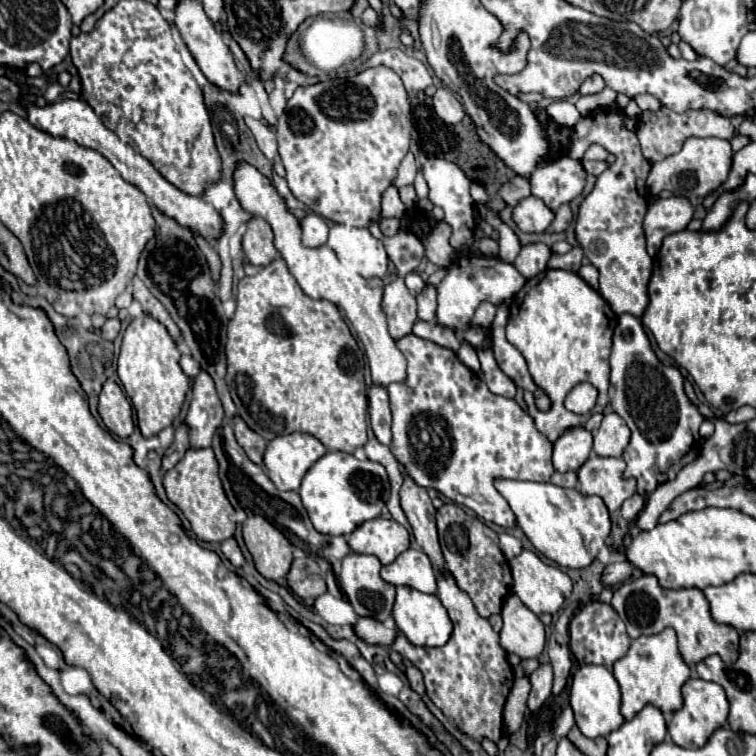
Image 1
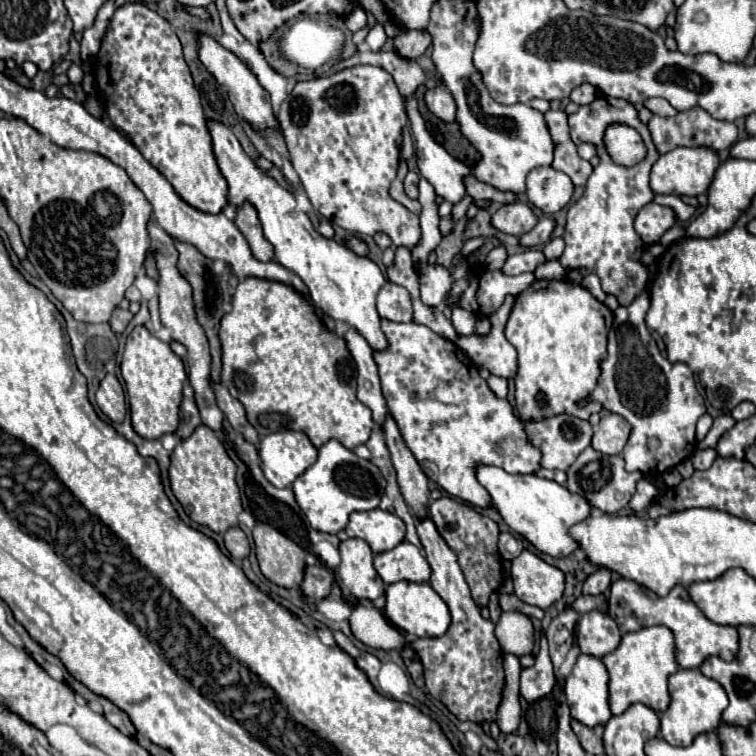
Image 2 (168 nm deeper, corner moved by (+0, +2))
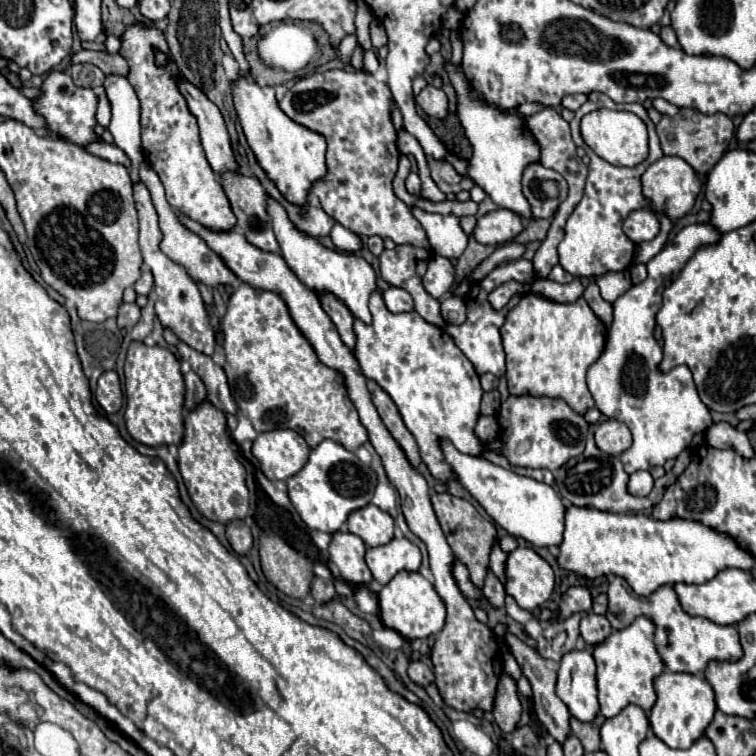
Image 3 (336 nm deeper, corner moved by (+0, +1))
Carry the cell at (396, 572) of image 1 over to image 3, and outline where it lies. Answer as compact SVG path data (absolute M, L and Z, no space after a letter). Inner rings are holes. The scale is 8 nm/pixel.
M391 539L387 545L369 547L365 561L379 585L387 585L399 571L419 571L421 551L409 539Z

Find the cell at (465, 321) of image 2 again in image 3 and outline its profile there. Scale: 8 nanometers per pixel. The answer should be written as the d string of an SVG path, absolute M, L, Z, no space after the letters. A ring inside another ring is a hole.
M451 295L441 303L441 317L445 319L445 323L453 323L453 325L461 325L467 315L465 315L465 303L463 299Z

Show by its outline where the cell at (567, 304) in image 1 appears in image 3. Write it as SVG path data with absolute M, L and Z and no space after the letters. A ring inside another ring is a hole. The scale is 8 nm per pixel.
M525 293L521 301L507 313L501 327L501 341L507 355L507 385L511 395L545 395L559 397L573 411L585 415L595 407L587 389L587 369L599 359L605 347L605 325L589 309L581 297L575 303L559 305L535 293Z

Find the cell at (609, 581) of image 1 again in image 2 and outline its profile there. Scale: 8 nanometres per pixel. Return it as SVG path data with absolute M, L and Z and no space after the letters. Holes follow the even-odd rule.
M599 568L583 584L583 594L603 594L611 586L611 570Z

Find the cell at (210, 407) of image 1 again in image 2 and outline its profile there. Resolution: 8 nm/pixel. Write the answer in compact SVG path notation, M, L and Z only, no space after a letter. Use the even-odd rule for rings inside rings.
M149 222L149 236L151 236L151 250L155 250L155 260L159 268L159 308L161 308L161 322L171 330L171 336L175 342L181 342L187 348L187 364L189 364L189 382L195 392L195 402L199 406L201 422L211 428L213 432L221 430L223 424L223 412L217 406L215 392L209 380L209 370L211 370L211 354L209 354L209 344L207 338L201 330L201 326L195 320L193 312L193 296L191 296L191 286L185 278L179 276L177 272L177 250L173 246L173 238L155 222Z

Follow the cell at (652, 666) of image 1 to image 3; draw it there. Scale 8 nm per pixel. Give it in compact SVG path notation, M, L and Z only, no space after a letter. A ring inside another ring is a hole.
M637 617L629 627L613 631L605 641L593 647L593 659L597 665L597 697L603 717L615 717L629 703L639 705L643 711L649 711L655 705L657 695L653 689L653 677L659 675L665 665L655 649L653 633L653 621L649 621L647 617Z

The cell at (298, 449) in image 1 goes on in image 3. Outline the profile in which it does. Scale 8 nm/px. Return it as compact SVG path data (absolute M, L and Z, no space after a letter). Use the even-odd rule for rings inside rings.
M275 429L257 435L253 441L253 455L267 479L287 481L305 465L309 445L293 429Z

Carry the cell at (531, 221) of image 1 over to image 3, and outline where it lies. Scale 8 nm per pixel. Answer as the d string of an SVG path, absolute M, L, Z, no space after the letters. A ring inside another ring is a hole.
M495 209L477 219L473 237L481 245L503 245L523 231L521 217L509 209Z

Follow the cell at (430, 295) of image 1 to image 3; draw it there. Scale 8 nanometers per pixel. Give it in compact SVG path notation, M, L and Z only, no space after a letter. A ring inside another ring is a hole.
M435 255L429 263L429 269L423 277L425 291L433 295L435 299L441 299L445 293L449 293L451 285L455 281L455 267L447 257Z

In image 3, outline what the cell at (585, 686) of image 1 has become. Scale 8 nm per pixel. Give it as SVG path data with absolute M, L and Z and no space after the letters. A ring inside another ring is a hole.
M569 651L563 655L557 671L559 699L567 705L569 713L579 721L593 721L599 713L595 661L589 651Z

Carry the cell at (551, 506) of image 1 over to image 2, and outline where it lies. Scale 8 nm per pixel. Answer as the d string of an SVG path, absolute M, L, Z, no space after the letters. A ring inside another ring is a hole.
M477 466L477 480L487 488L493 506L499 510L509 528L527 538L539 552L553 558L565 558L579 548L577 540L569 534L569 528L587 520L593 512L591 504L587 504L583 496L567 492L567 488L555 480L545 480L535 474L507 474L495 466Z

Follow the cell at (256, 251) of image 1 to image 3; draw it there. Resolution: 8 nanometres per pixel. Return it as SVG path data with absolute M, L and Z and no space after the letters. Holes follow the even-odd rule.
M225 171L219 175L219 181L237 217L237 231L241 231L249 243L263 251L279 251L271 217L267 215L267 195L261 183L255 177L235 171Z

